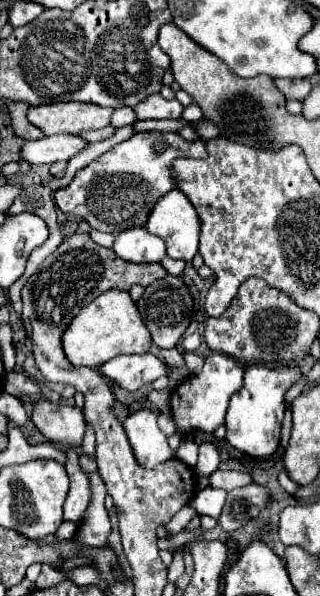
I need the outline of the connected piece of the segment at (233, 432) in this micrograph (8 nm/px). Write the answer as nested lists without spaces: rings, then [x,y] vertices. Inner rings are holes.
[[[283,365],[277,369],[269,367],[249,367],[245,371],[245,385],[239,393],[231,397],[229,411],[227,411],[227,443],[247,455],[253,457],[267,457],[275,453],[279,445],[279,435],[281,435],[281,425],[283,425],[283,415],[287,409],[285,395],[287,391],[299,383],[301,379],[301,369]]]

